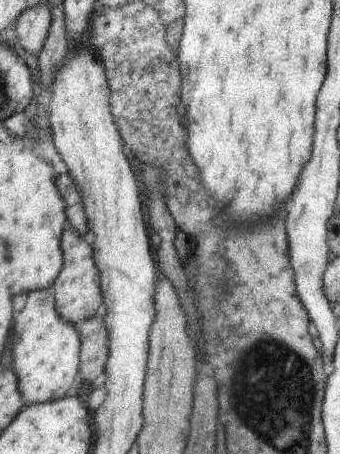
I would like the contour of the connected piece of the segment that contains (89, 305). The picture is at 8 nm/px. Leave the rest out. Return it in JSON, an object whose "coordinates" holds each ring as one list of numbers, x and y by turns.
{"coordinates":[[66,223,61,236,60,248,64,259,62,270,50,287,55,298,55,308,67,323,74,325,95,317,98,309,103,307,103,298,99,287,99,272,96,268,90,238,84,238]]}

